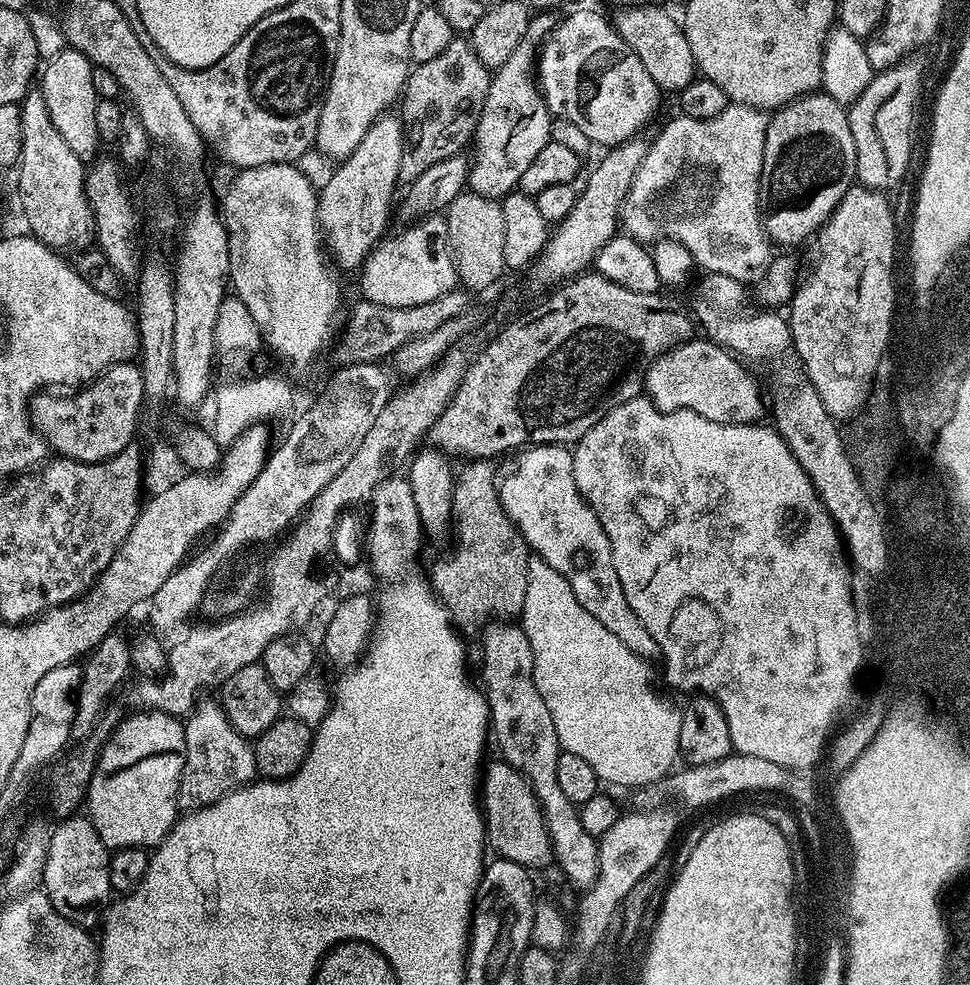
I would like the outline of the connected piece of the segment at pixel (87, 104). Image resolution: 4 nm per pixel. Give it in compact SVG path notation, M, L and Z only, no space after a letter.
M68 46L65 49L65 52L58 53L48 65L43 65L38 88L44 93L46 110L50 110L50 118L58 129L58 134L62 134L70 150L74 150L80 160L92 162L97 159L96 151L102 148L98 126L94 126L94 106L98 99L92 77L94 65L77 48Z

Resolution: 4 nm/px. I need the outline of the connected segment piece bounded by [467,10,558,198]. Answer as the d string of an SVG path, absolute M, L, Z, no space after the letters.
M537 11L522 42L518 42L518 50L514 50L514 54L510 54L510 58L506 58L506 62L492 72L486 106L482 106L474 137L476 157L471 157L468 170L467 187L473 192L493 198L507 196L519 185L522 174L526 174L526 169L542 151L542 146L551 141L554 117L546 106L534 73L538 49L544 37L550 35L558 23L557 17L552 16L555 15L551 11Z

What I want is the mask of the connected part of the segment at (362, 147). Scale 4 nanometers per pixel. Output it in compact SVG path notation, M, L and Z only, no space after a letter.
M385 114L379 116L366 130L362 142L358 142L358 150L350 154L335 165L332 177L325 182L324 188L319 189L318 199L316 201L316 217L320 220L320 231L322 233L323 243L327 251L334 257L335 263L341 269L353 268L359 269L363 265L364 259L372 252L374 245L389 231L388 215L393 215L394 200L392 204L392 195L396 192L396 184L400 180L400 166L402 164L402 150L406 141L404 138L404 122L396 114Z

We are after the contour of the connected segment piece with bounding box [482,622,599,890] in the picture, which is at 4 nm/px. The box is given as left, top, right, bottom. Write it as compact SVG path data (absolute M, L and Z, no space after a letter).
M489 622L484 625L482 635L484 635L482 691L488 698L488 717L494 744L500 747L499 755L503 760L527 778L542 806L546 830L550 834L552 843L555 867L558 866L564 871L564 876L573 884L571 885L573 889L588 890L598 878L599 843L597 837L591 836L586 826L582 826L579 807L570 802L570 798L566 798L566 793L558 783L558 758L562 749L558 742L558 730L554 730L554 718L550 718L550 710L546 702L542 702L538 686L534 686L534 650L530 650L530 638L526 638L523 627L516 622Z

